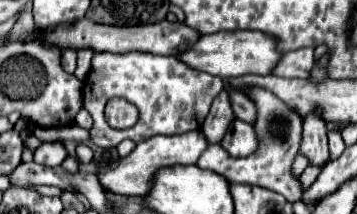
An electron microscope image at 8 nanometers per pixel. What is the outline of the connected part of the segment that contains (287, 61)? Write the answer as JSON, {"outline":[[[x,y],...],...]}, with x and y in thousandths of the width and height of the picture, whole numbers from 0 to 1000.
{"outline":[[[843,229],[843,238],[815,238],[810,257],[793,257],[759,341],[776,360],[866,369],[871,322],[877,322],[877,229]]]}

